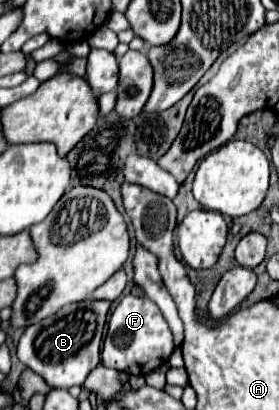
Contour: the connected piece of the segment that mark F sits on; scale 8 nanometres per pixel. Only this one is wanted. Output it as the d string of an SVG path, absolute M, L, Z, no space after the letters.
M126 295L110 313L108 331L102 345L102 365L128 375L146 375L172 355L172 331L160 309L146 295Z

